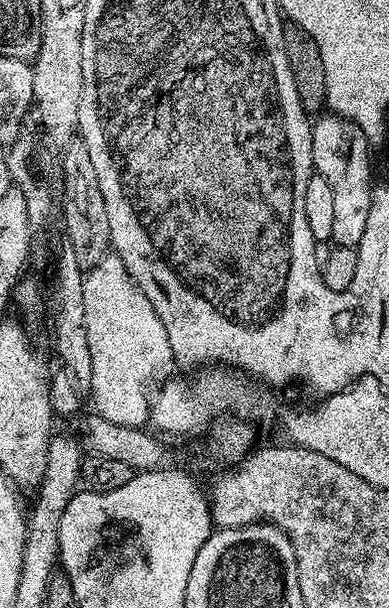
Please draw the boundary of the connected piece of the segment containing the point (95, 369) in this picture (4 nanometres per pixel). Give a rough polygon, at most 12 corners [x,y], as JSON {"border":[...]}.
{"border":[[115,252],[84,277],[95,413],[147,427],[174,355]]}

